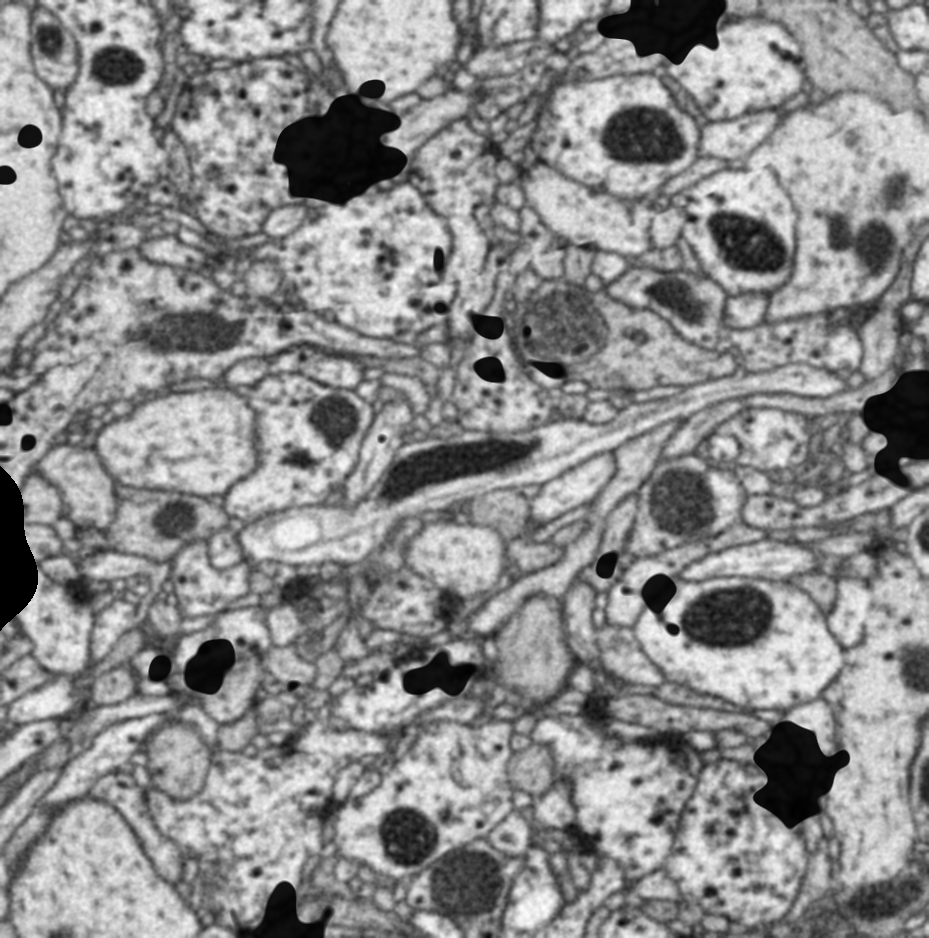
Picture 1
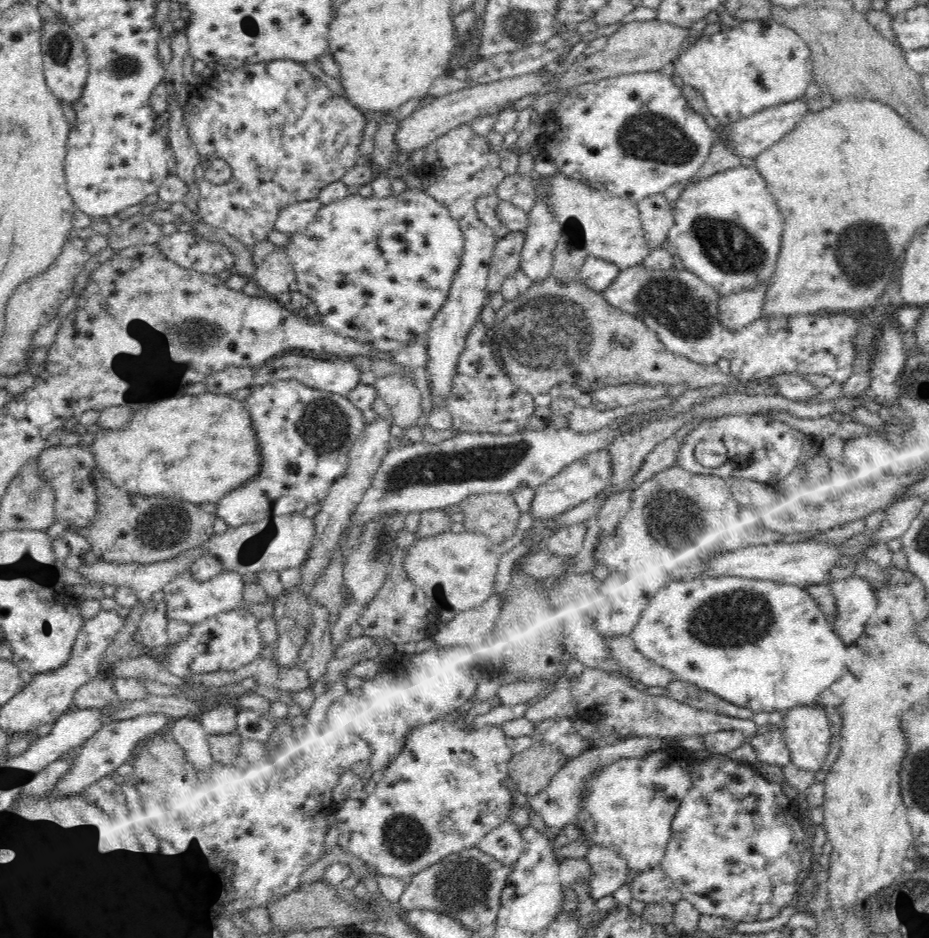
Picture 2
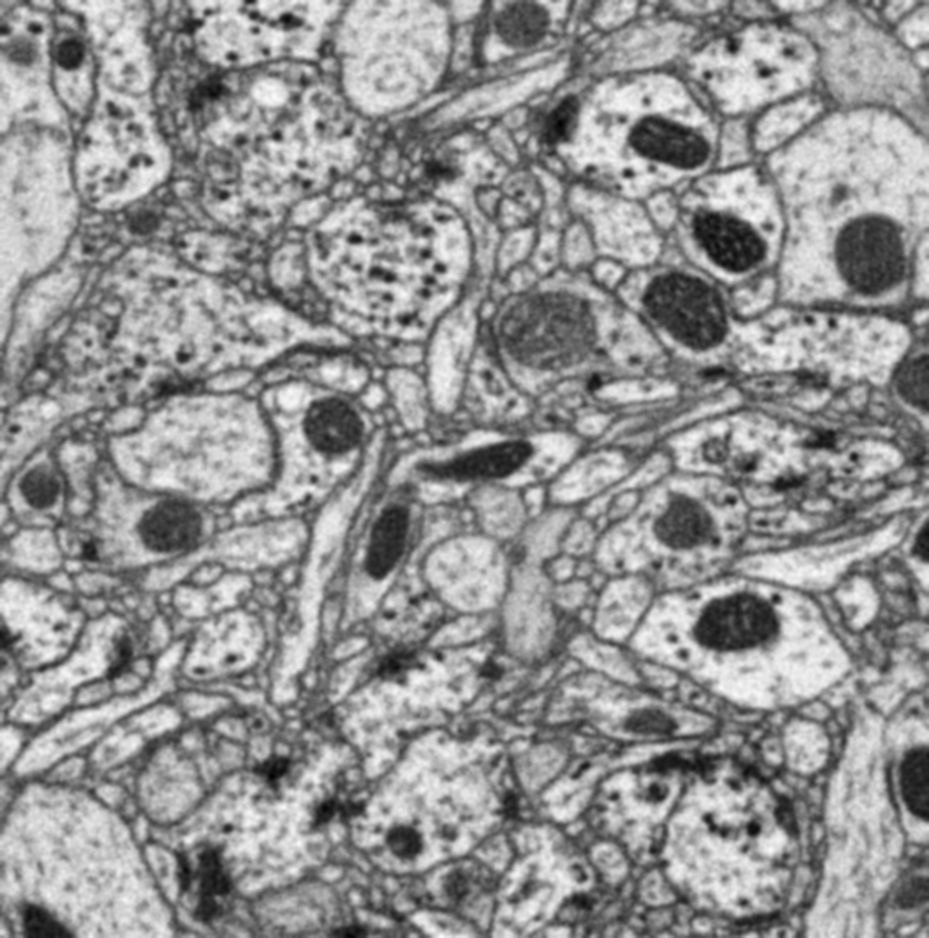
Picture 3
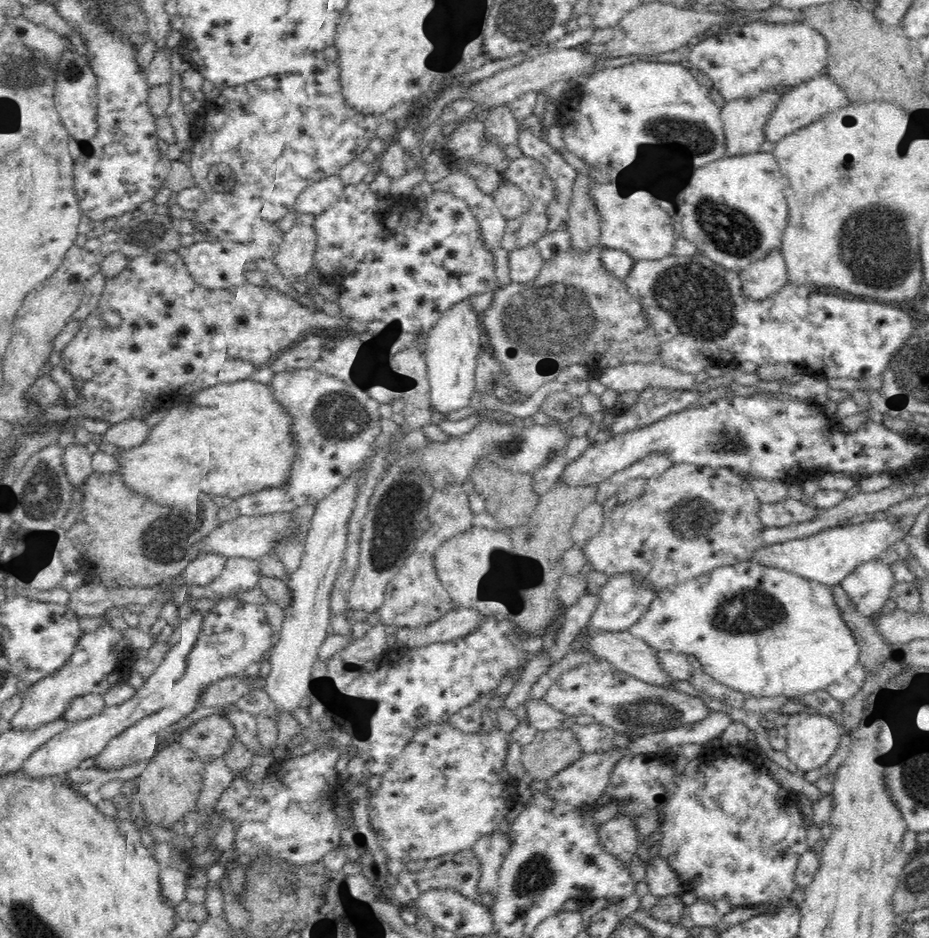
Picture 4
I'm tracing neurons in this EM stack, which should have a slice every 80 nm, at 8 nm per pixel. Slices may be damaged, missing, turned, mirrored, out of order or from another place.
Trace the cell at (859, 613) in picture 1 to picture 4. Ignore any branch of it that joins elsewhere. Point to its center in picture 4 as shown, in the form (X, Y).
(869, 587)

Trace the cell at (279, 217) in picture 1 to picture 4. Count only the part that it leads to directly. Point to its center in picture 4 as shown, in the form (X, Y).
(320, 197)

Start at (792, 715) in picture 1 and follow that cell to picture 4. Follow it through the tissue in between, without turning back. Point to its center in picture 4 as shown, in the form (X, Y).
(812, 740)

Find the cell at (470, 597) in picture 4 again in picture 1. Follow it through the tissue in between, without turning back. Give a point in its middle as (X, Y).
(467, 560)

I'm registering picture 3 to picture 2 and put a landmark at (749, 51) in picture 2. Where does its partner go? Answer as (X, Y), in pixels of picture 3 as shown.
(753, 49)

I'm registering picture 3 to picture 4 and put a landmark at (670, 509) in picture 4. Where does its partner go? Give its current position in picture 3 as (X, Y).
(667, 521)

